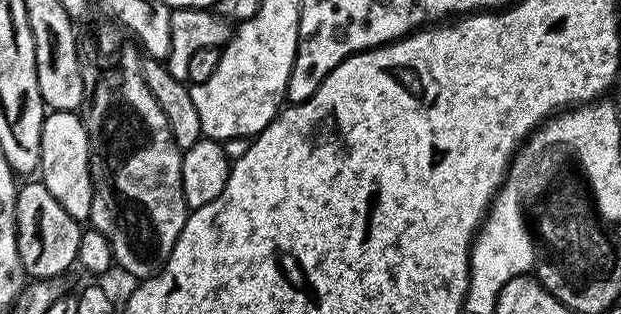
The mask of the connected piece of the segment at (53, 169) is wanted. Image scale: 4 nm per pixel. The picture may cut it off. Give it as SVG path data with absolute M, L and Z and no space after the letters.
M48 111L41 126L41 158L39 172L41 182L61 202L61 207L80 222L90 221L89 206L93 206L93 182L89 174L89 162L93 153L87 137L87 125L78 111Z

